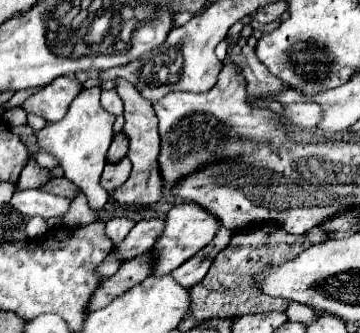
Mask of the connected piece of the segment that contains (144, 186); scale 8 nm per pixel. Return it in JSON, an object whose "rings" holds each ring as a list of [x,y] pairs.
{"rings":[[[117,78],[117,94],[123,100],[125,106],[125,128],[123,132],[129,136],[129,160],[133,164],[133,172],[129,176],[129,180],[115,190],[115,202],[119,208],[123,210],[139,210],[139,208],[147,208],[153,206],[157,200],[161,200],[163,196],[163,182],[161,182],[161,174],[157,172],[157,154],[159,154],[159,134],[157,134],[157,116],[153,114],[153,106],[141,98],[141,94],[135,90],[135,86],[131,86],[129,82],[125,82],[123,78]]]}

